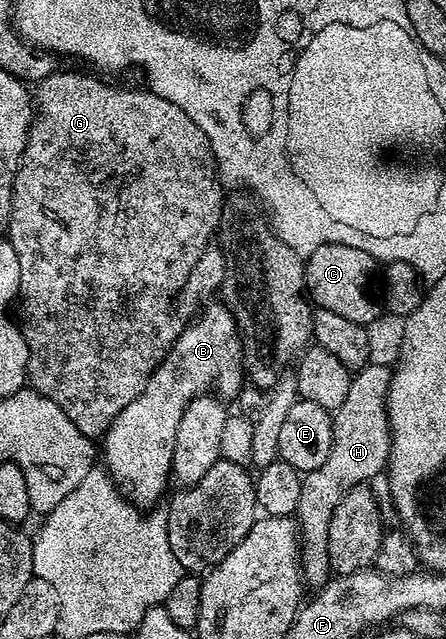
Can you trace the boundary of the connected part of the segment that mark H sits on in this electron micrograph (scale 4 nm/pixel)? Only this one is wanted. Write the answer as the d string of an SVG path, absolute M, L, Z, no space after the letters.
M375 364L366 365L353 373L346 400L342 400L340 407L332 414L334 444L330 444L330 452L322 468L314 468L314 472L303 475L302 496L298 500L294 517L300 535L300 572L309 587L319 588L329 580L330 520L342 496L346 496L350 488L371 483L371 478L379 474L381 477L385 473L392 447L392 433L388 423L388 385L392 375L393 371L389 367L387 370Z

